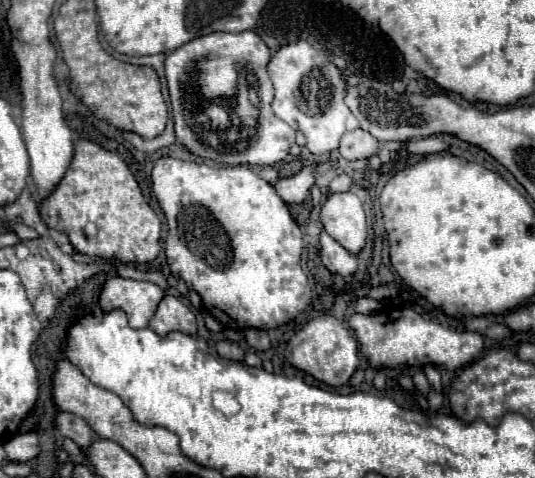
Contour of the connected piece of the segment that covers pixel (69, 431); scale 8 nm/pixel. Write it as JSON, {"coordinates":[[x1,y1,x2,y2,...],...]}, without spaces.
{"coordinates":[[60,413,56,419,56,425,64,437,74,439,84,451,90,447,90,443,94,443,98,439,94,429,86,421,72,413]]}

